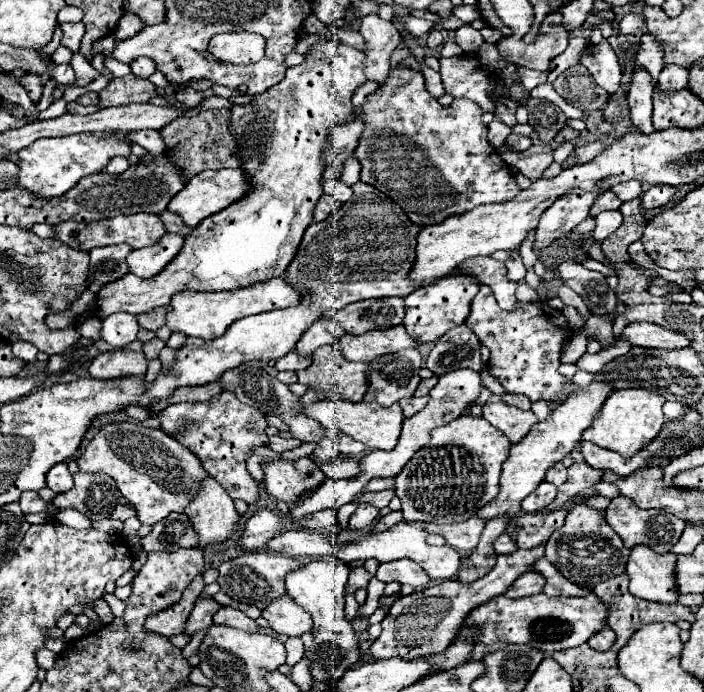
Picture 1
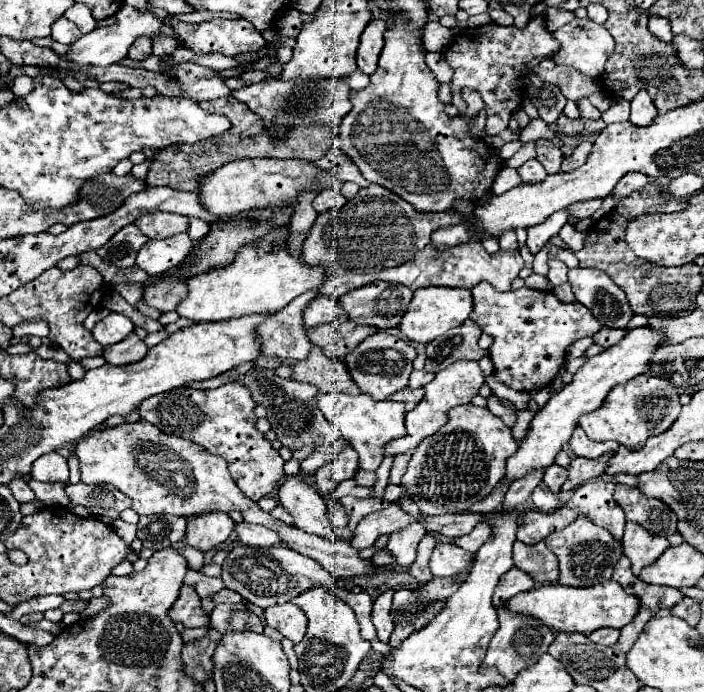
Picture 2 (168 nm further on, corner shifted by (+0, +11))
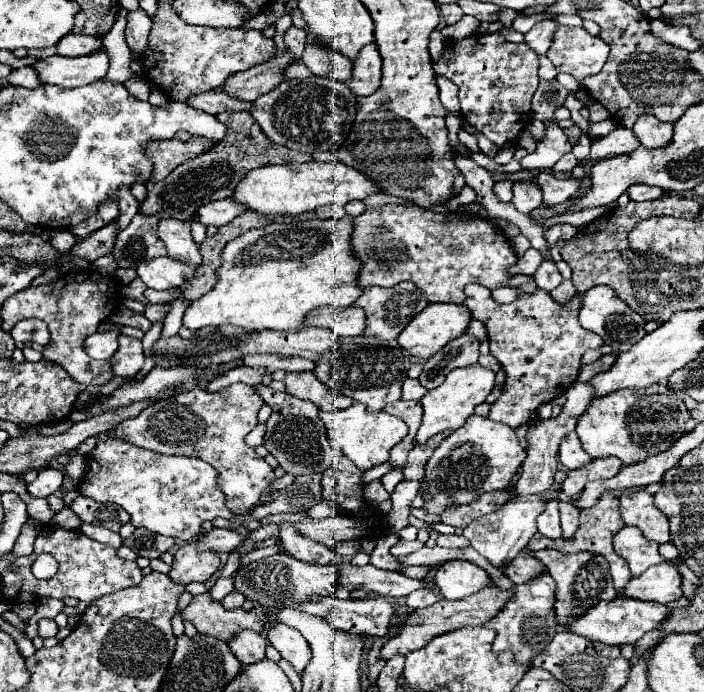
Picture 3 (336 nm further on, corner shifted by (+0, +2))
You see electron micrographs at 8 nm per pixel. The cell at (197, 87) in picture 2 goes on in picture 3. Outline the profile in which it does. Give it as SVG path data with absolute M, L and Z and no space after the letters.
M285 52L281 58L271 58L265 64L229 76L221 90L231 98L251 102L259 94L265 94L267 90L273 90L279 82L283 82L283 68L287 68L289 62L291 54Z

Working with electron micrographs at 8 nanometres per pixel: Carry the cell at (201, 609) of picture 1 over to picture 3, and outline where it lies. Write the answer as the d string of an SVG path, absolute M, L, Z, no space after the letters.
M231 592L231 594L227 594L227 596L221 600L221 604L223 604L227 610L239 608L239 606L243 606L243 602L245 602L245 598L243 598L243 594L239 594L239 592Z

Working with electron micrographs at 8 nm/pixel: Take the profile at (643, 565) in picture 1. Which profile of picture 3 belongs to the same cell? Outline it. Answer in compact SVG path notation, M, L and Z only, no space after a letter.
M625 526L623 530L619 530L615 534L613 548L621 558L625 558L633 576L643 574L649 566L659 564L659 562L665 560L657 550L659 544L643 538L641 530L631 528L631 526Z

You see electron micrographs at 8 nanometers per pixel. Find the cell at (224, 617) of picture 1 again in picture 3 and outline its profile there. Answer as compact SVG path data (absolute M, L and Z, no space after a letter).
M241 630L233 636L233 640L229 642L231 652L239 658L241 664L251 664L257 660L265 658L265 646L267 640L253 630Z

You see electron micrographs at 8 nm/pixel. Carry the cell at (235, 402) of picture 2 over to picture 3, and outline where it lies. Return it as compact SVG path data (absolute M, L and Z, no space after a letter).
M231 384L215 394L199 388L183 392L147 406L135 418L123 420L109 436L135 442L147 450L155 450L169 456L197 456L221 474L221 490L227 496L227 506L237 516L249 514L261 496L271 490L275 482L275 468L271 468L251 446L245 444L245 436L257 426L257 412L263 406L253 386Z

